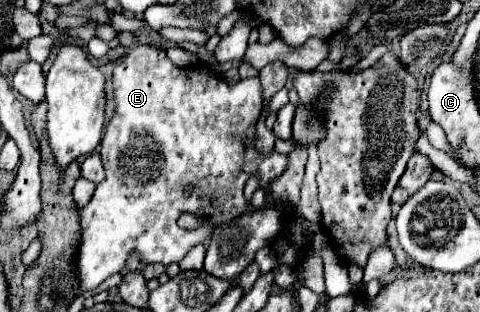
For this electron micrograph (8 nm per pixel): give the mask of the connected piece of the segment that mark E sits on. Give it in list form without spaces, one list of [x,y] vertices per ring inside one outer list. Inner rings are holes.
[[[137,45],[115,63],[111,81],[115,113],[105,127],[99,151],[107,177],[97,185],[89,205],[81,209],[83,239],[75,259],[81,281],[79,295],[123,271],[129,255],[135,251],[141,263],[179,263],[195,245],[211,237],[215,227],[229,223],[247,211],[249,203],[243,195],[243,187],[249,177],[271,179],[283,175],[287,169],[287,155],[281,155],[275,149],[269,155],[261,155],[255,147],[255,125],[263,109],[259,77],[241,79],[235,85],[229,85],[219,73],[209,71],[205,65],[179,67],[163,49]],[[189,183],[195,185],[195,191],[185,195],[183,189]],[[181,213],[191,213],[203,219],[203,223],[195,229],[183,229],[177,225]]]

